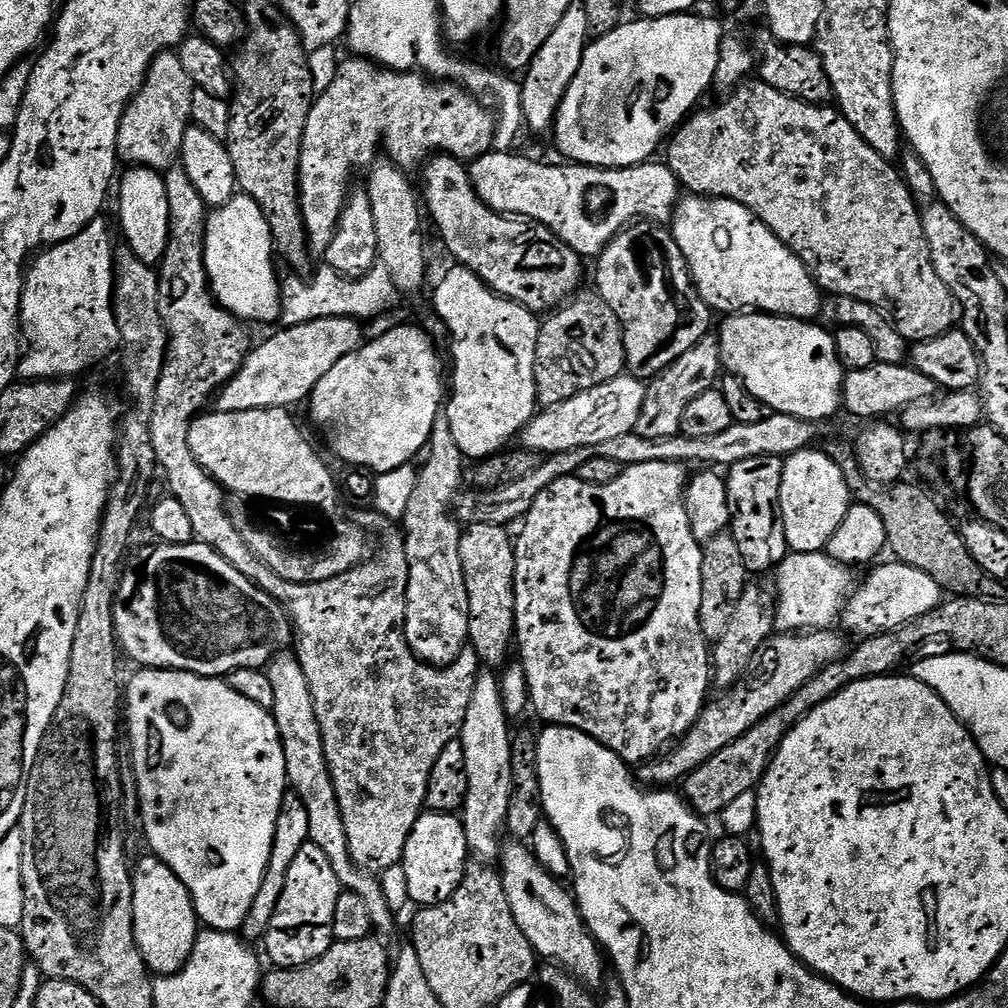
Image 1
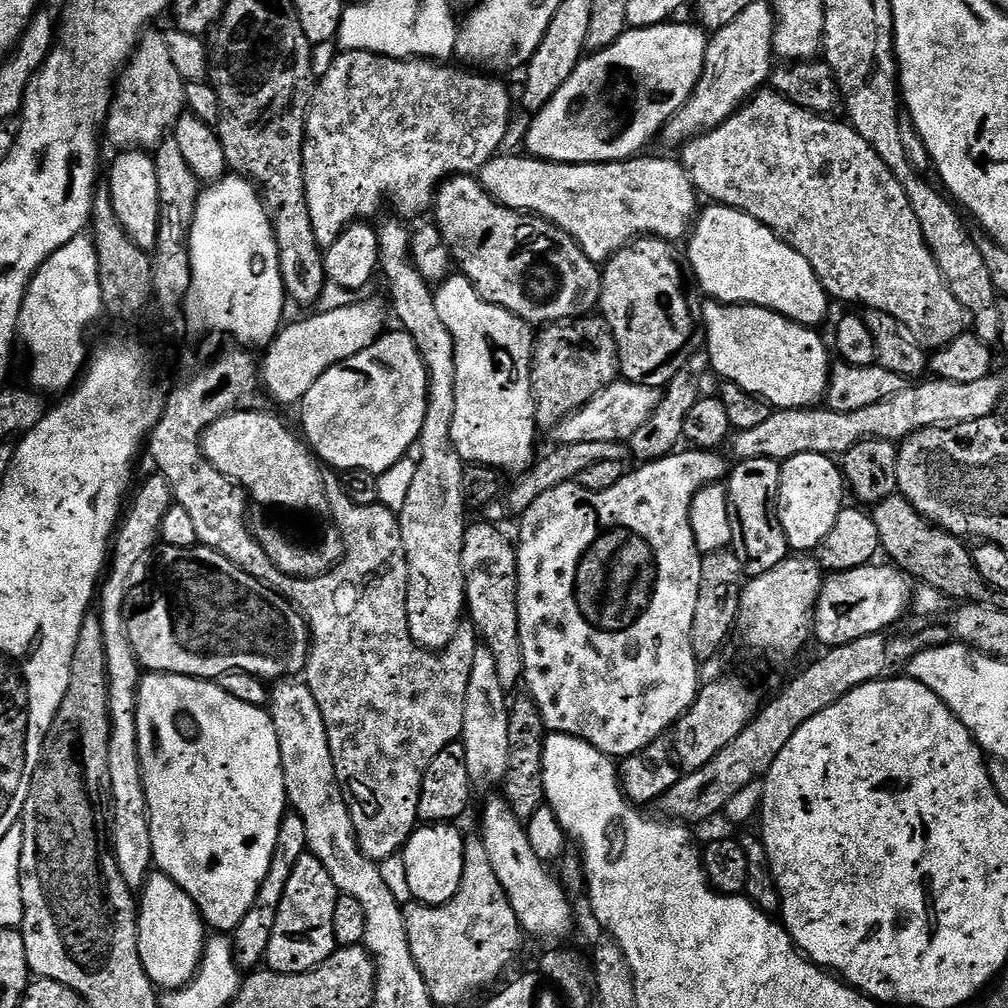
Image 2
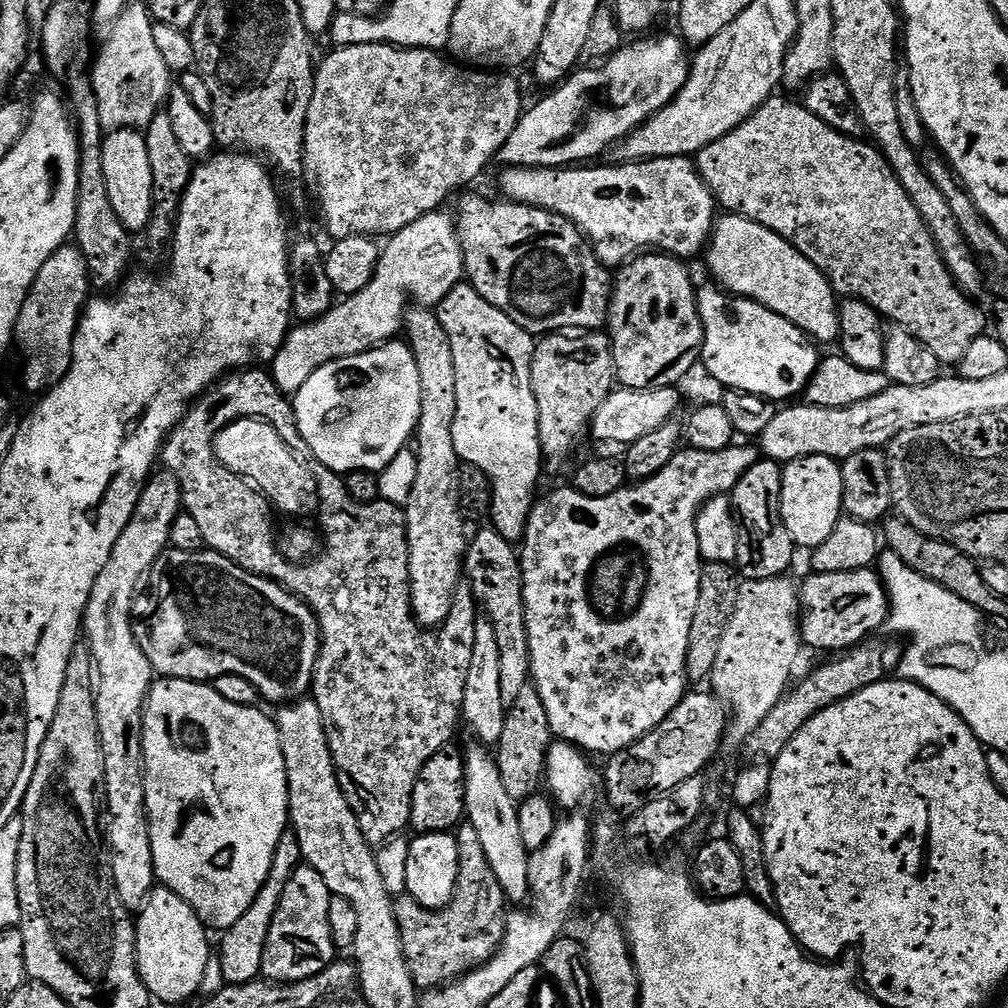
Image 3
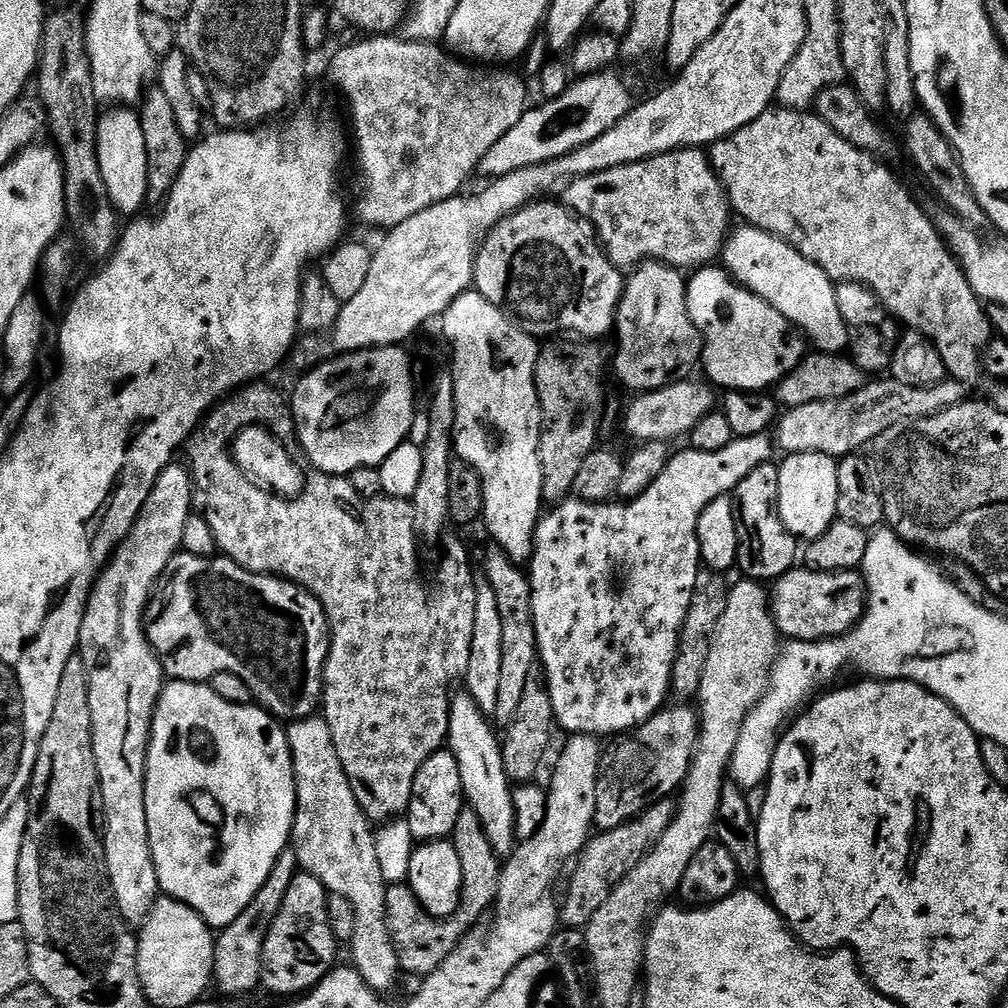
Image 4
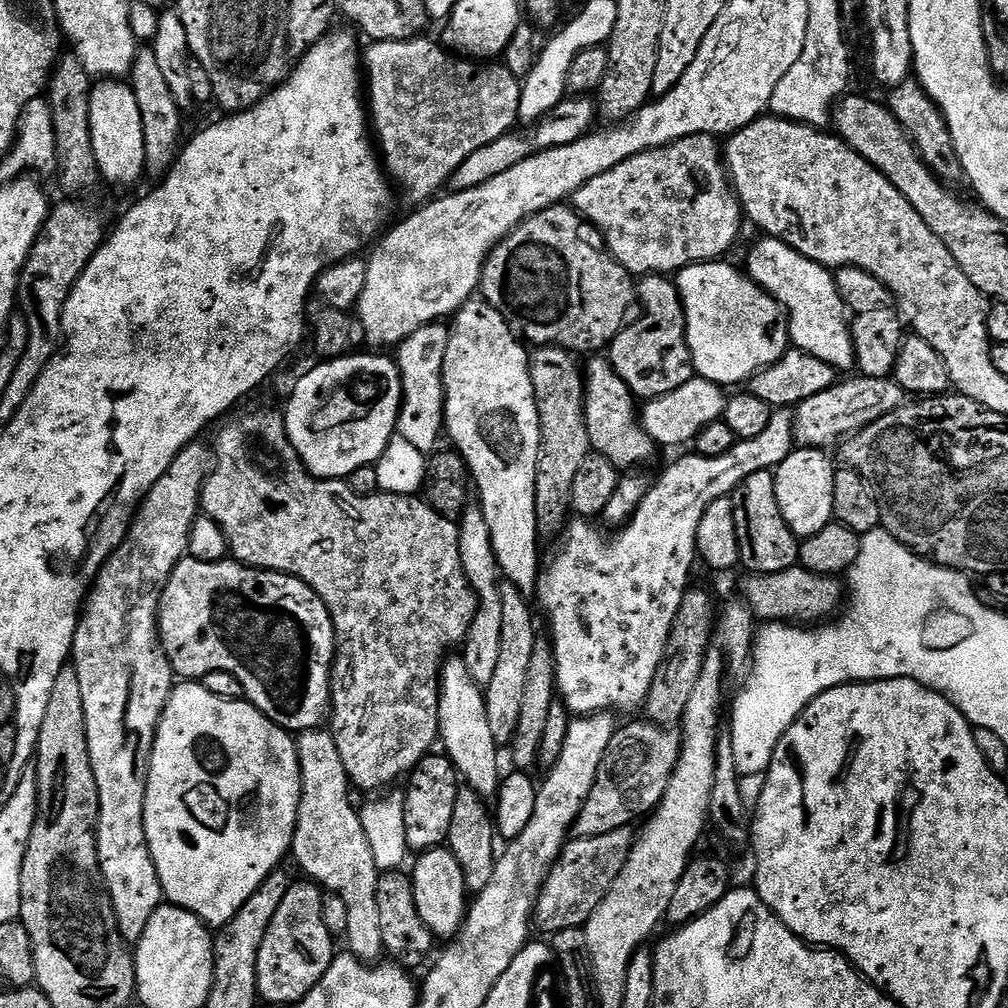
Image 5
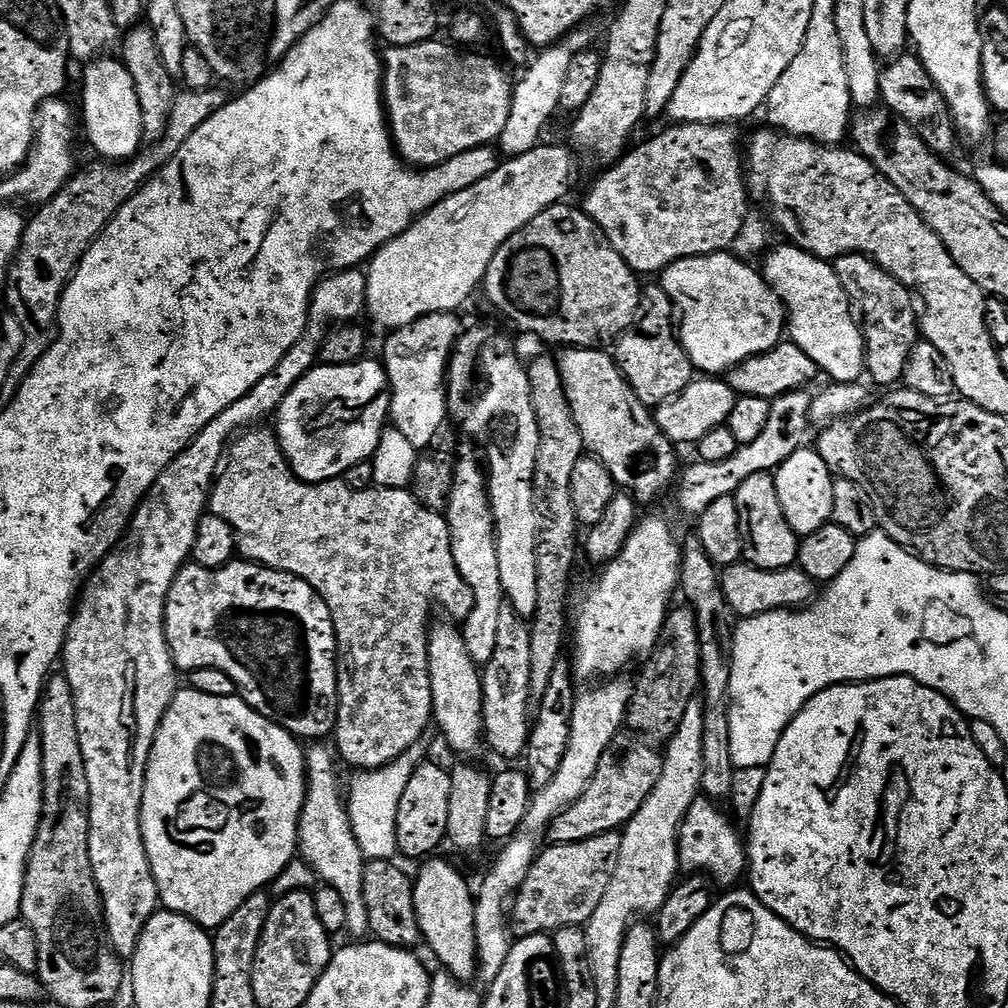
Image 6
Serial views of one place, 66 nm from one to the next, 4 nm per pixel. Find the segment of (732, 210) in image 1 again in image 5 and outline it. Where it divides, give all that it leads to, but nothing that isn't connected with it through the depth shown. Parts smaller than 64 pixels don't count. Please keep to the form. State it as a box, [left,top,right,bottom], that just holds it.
[746,238,856,369]

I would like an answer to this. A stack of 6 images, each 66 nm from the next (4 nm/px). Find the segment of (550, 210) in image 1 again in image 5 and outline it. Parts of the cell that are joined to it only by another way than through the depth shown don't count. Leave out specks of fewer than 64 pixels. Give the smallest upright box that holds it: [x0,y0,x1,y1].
[574,136,742,278]

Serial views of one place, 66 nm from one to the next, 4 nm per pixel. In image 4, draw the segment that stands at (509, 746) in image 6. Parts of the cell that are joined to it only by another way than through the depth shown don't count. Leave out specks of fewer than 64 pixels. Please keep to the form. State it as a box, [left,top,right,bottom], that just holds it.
[483,546,538,726]

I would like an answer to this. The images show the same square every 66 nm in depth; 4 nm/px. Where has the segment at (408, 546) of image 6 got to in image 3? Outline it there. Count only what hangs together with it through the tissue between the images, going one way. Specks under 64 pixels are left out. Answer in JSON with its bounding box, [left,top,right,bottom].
[162,370,478,846]

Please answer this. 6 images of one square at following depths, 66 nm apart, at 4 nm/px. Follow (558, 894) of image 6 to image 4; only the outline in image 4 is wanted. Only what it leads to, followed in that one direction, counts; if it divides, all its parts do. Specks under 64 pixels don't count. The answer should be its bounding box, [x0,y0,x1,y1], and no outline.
[560,799,677,929]

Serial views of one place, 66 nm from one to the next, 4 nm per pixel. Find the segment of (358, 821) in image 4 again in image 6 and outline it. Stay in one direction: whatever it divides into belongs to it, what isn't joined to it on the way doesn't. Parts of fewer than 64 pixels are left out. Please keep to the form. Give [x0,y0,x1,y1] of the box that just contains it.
[298,742,369,938]

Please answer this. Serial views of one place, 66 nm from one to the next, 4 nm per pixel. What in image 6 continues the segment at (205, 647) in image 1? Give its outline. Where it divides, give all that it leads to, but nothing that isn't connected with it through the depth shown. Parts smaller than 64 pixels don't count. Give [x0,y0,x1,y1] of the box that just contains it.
[164,558,340,742]

